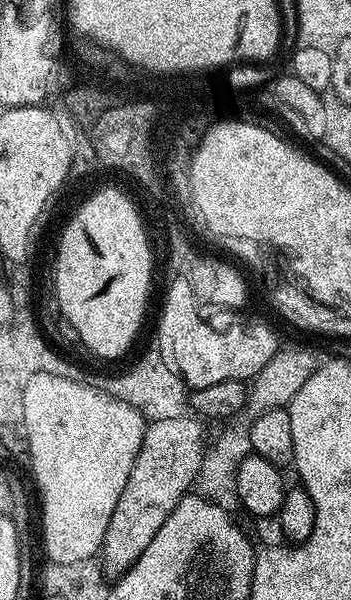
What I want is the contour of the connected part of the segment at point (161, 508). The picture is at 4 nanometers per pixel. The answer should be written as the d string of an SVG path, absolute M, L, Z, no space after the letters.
M187 413L146 424L141 449L133 461L125 489L121 489L121 497L117 497L115 512L113 517L109 517L109 525L105 529L101 567L108 576L122 575L143 556L143 551L149 549L149 541L157 537L157 529L165 525L169 513L173 513L180 499L192 490L205 450L202 425L198 418Z

